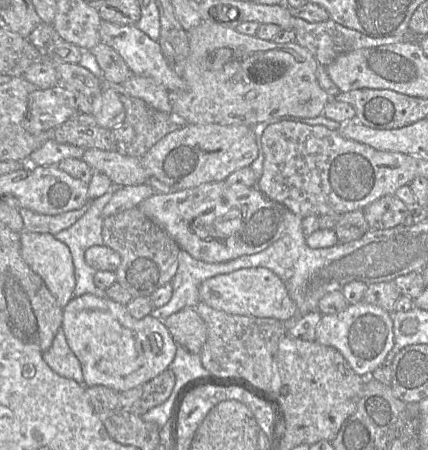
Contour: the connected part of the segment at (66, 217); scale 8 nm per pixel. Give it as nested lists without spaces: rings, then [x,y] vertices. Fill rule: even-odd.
[[[89,200],[79,209],[57,215],[39,214],[26,208],[19,208],[18,211],[23,219],[24,231],[55,235],[81,218],[89,209],[91,202],[92,200]]]

